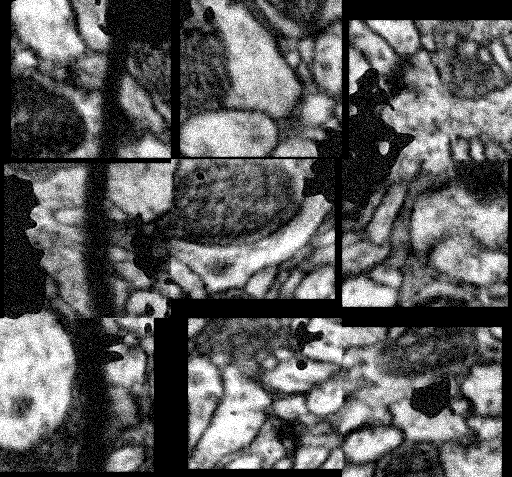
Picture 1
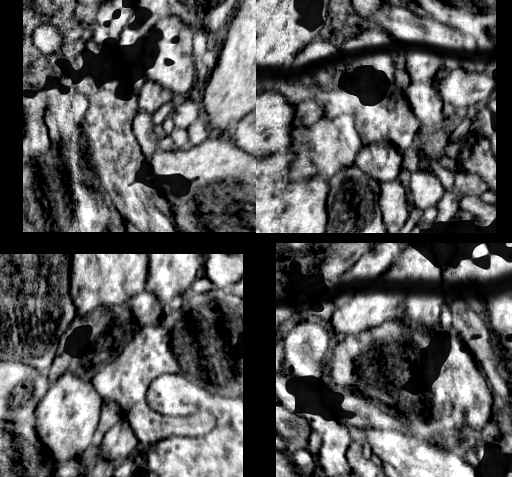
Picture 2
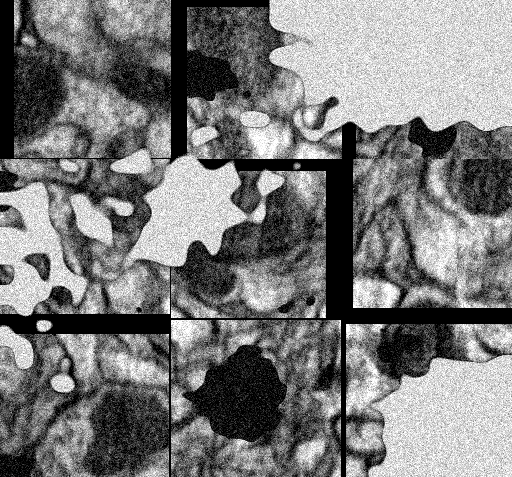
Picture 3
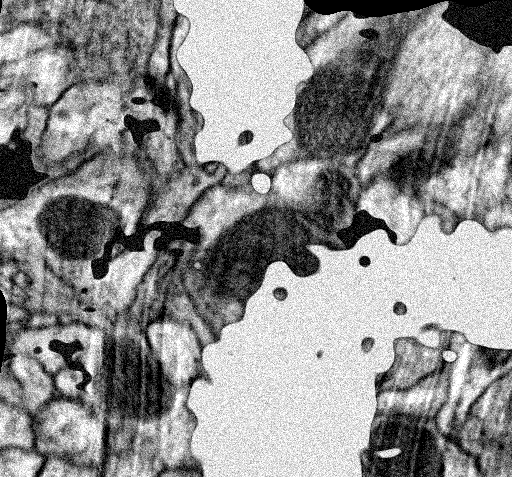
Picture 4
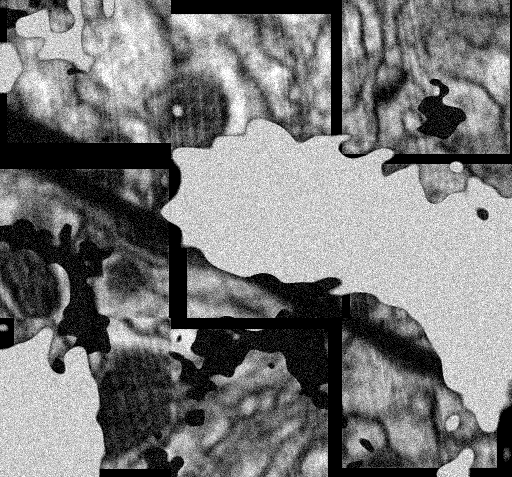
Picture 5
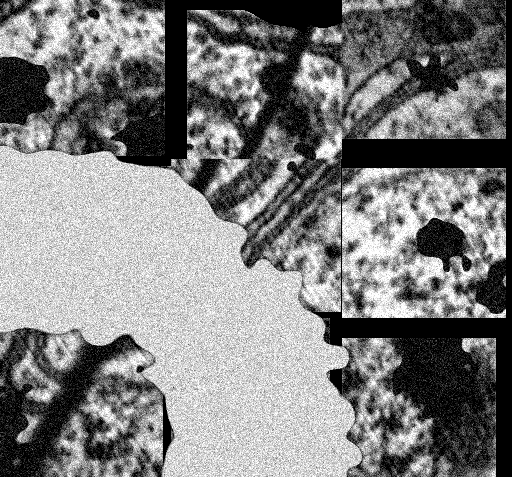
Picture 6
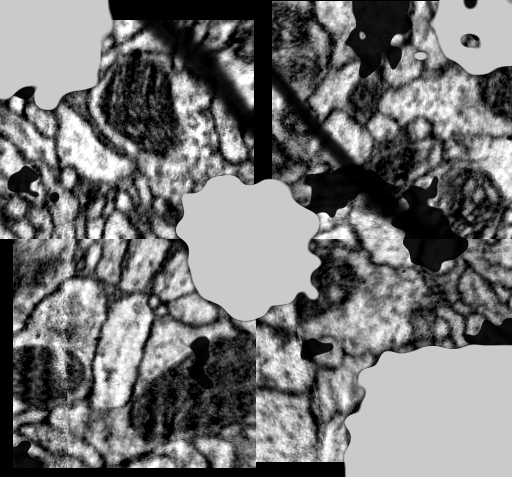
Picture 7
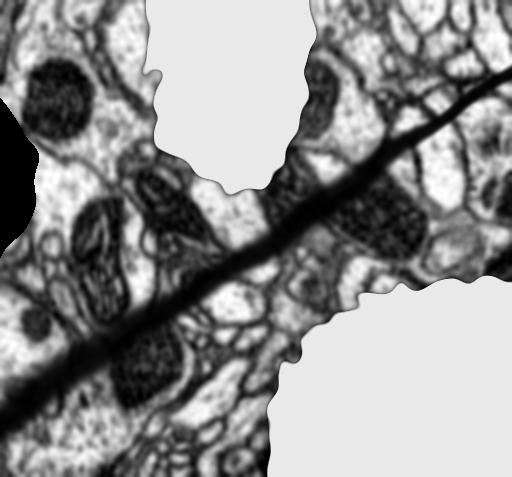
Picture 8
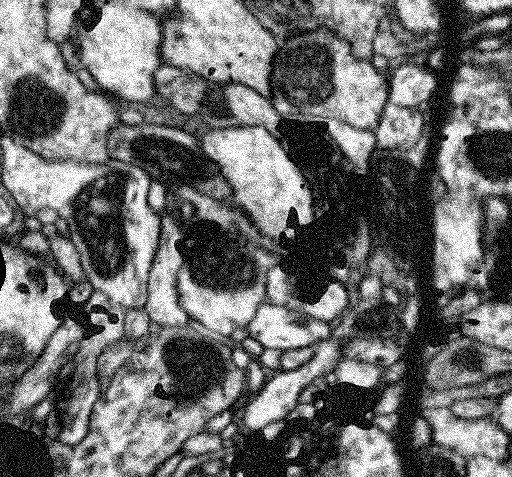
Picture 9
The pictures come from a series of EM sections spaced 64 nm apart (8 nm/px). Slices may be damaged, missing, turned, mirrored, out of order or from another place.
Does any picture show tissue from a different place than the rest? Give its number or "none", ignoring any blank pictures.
6

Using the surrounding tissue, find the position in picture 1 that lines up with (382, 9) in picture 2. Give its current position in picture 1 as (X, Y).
(348, 257)

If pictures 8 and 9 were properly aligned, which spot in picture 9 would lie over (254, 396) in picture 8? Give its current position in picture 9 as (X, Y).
(306, 405)

